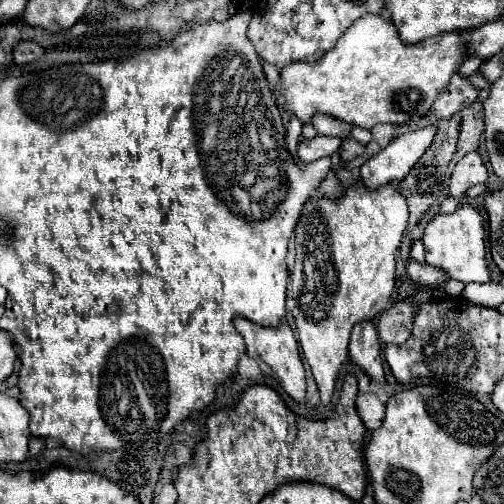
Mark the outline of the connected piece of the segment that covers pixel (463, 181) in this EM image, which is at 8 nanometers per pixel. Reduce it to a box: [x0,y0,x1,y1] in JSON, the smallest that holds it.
[449,151,487,197]

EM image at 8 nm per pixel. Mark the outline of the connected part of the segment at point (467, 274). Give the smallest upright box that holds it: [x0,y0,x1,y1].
[423,203,491,283]

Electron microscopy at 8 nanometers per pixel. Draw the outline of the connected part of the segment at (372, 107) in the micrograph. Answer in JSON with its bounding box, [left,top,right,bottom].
[277,15,467,129]

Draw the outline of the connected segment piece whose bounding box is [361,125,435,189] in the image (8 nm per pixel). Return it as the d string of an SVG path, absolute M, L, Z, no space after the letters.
M423 127L395 137L385 149L361 165L361 179L369 189L401 181L433 143L435 127Z

